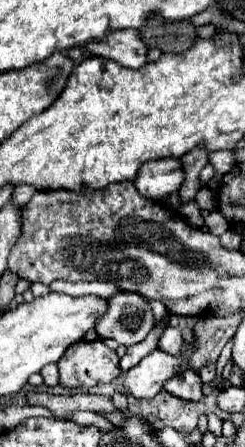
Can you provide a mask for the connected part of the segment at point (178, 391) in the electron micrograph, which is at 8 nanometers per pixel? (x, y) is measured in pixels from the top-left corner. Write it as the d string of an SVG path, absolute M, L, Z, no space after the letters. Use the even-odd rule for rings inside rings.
M186 370L169 379L164 384L164 390L178 398L198 402L202 398L202 380L194 370Z

